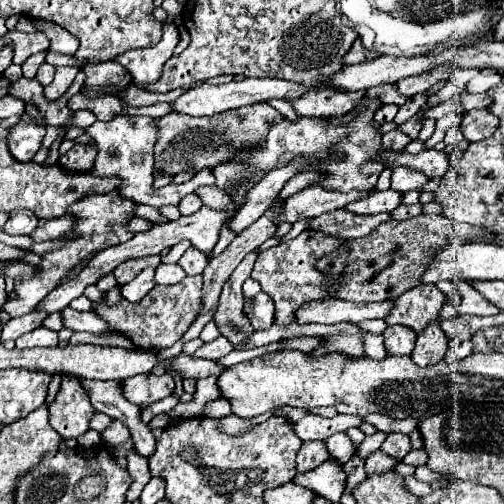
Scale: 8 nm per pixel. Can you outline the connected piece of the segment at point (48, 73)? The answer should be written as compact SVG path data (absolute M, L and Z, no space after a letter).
M42 64L42 68L38 70L36 78L38 78L38 82L40 82L42 86L48 86L48 84L54 80L54 66L52 66L52 64Z

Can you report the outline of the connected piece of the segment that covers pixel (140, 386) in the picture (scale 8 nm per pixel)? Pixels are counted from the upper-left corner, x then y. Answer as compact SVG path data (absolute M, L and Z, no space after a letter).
M166 372L162 376L154 374L142 374L134 376L130 380L124 380L124 392L126 398L134 404L154 404L166 396L170 396L176 388L174 378Z

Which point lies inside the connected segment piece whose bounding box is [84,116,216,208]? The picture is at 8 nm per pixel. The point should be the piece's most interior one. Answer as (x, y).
(126, 144)

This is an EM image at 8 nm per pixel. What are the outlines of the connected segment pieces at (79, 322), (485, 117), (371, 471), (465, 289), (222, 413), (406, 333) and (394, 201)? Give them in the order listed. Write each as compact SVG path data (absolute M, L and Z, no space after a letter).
M68 306L60 314L62 314L64 326L70 330L84 330L84 332L92 332L92 334L102 334L108 330L106 322L100 316L96 316L92 310L90 312L78 312L78 310Z
M488 110L464 112L462 128L464 128L464 136L468 142L478 142L478 140L492 136L496 126L498 126L498 118L492 116Z
M376 450L376 452L370 454L368 460L366 460L366 474L368 474L368 476L374 476L374 474L392 472L392 470L396 470L398 464L400 464L400 460L390 458L390 456L382 454L380 450Z
M466 281L454 282L458 292L462 296L462 303L458 308L459 314L472 314L478 316L491 316L496 315L500 310L488 302L482 294L477 292L471 285Z
M225 399L216 400L209 404L209 418L221 418L232 414L231 405Z
M400 324L388 326L382 336L384 336L386 352L390 352L394 356L404 356L404 354L410 354L414 350L416 332L412 332L412 328L406 328Z
M384 190L384 192L372 192L366 200L358 200L354 204L348 204L346 210L354 214L378 214L378 212L392 212L402 204L402 194L396 190Z

